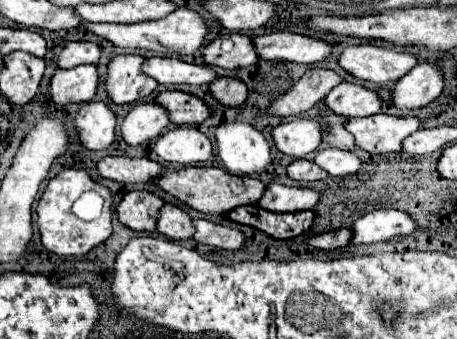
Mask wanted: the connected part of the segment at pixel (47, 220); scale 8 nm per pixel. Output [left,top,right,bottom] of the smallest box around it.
[37,169,111,255]

